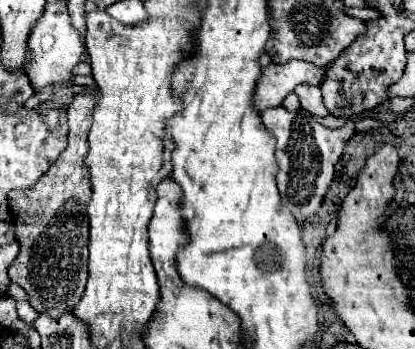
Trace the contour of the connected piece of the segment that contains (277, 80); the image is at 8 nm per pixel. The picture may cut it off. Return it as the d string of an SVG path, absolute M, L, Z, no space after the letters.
M292 60L288 64L268 64L262 68L260 82L256 82L254 106L258 112L280 106L282 100L294 90L298 84L320 86L326 68L316 68L314 64Z

